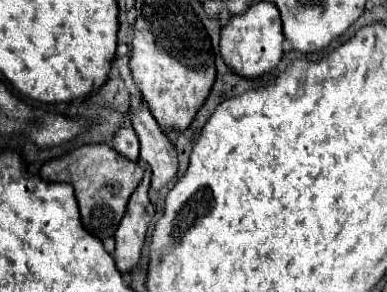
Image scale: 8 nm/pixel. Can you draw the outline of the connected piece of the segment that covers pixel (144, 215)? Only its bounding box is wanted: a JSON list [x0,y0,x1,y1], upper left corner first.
[114,168,154,274]

